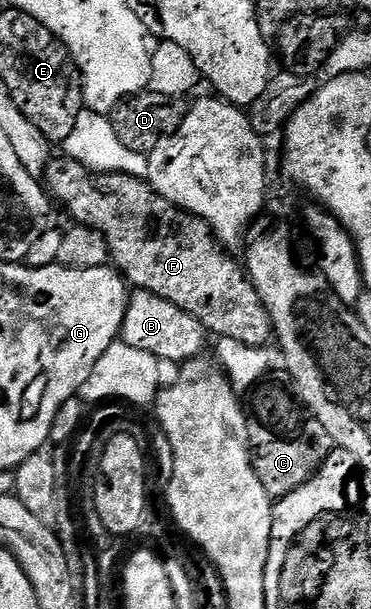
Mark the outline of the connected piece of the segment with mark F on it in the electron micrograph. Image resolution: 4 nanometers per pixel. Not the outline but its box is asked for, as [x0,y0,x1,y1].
[43,158,274,348]

